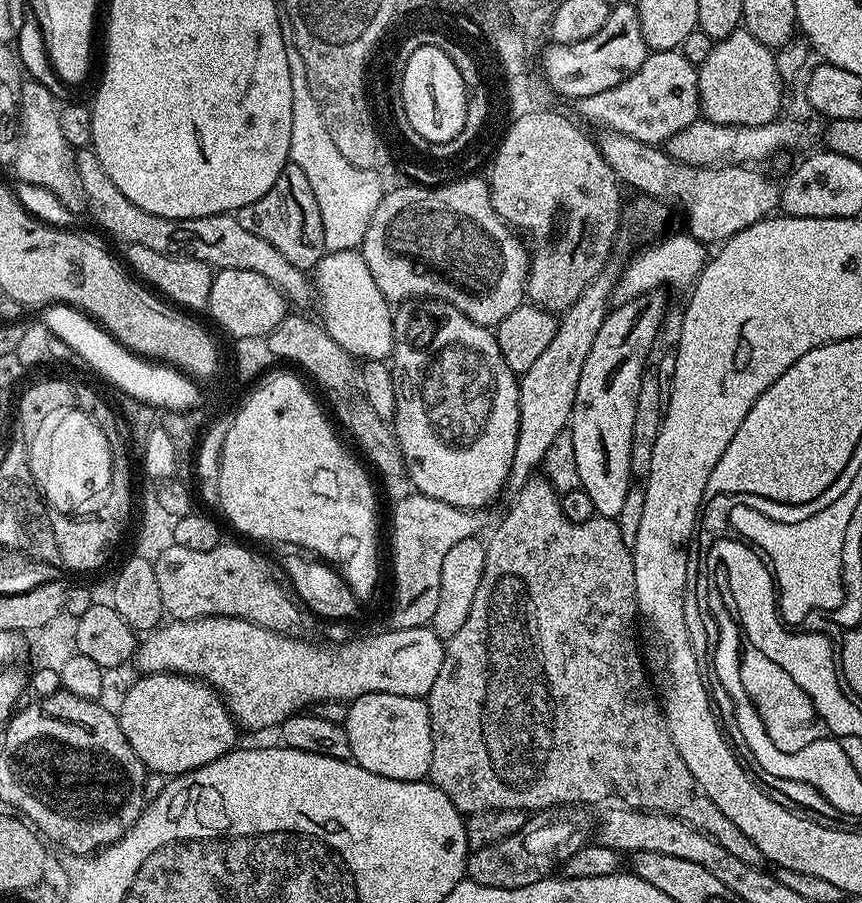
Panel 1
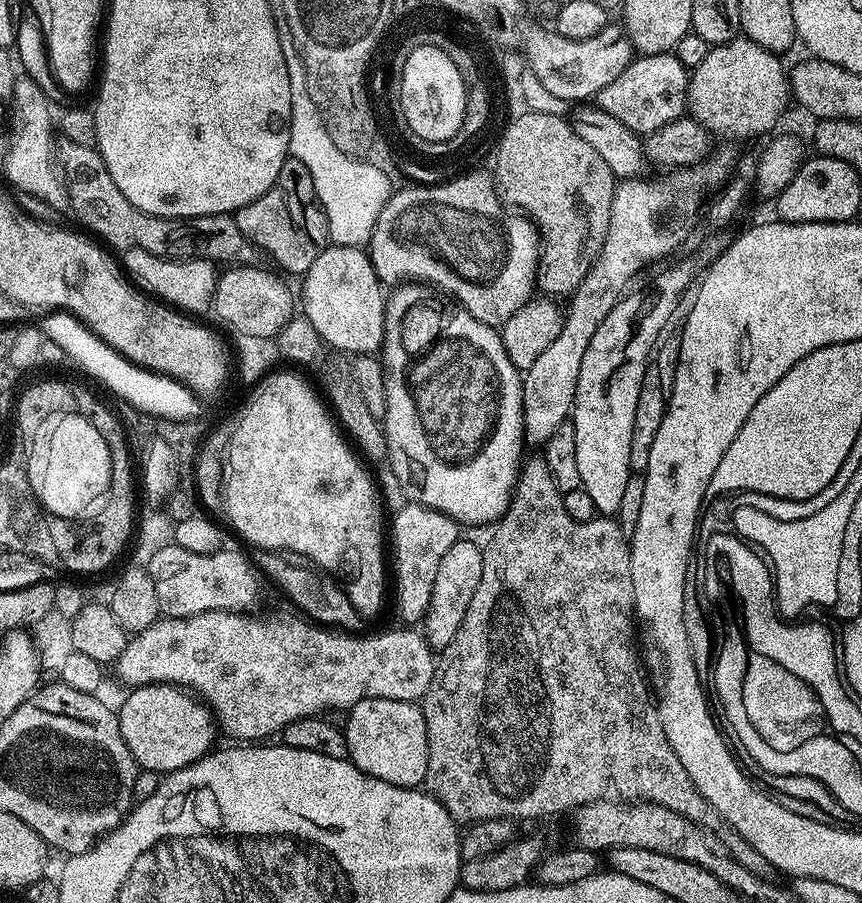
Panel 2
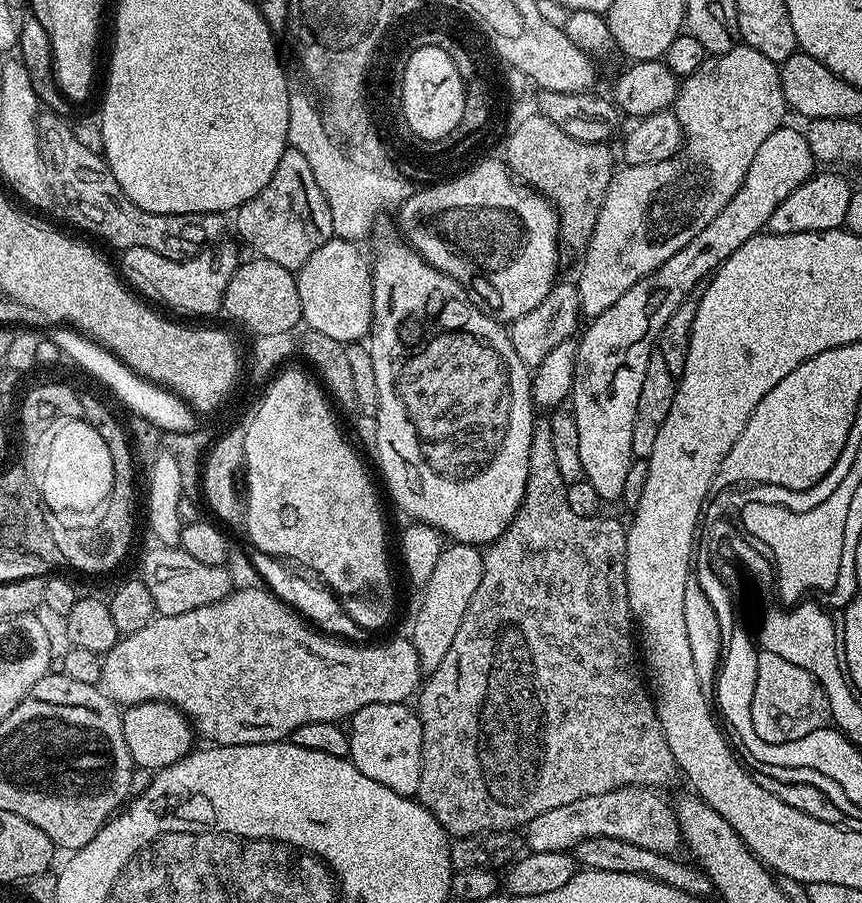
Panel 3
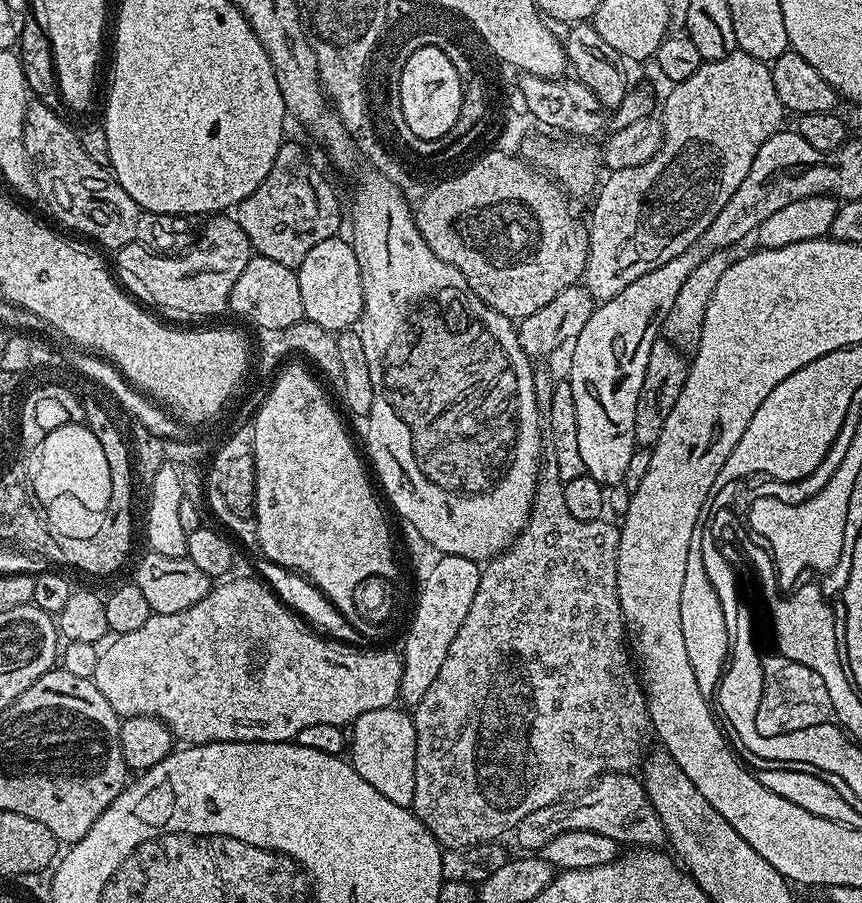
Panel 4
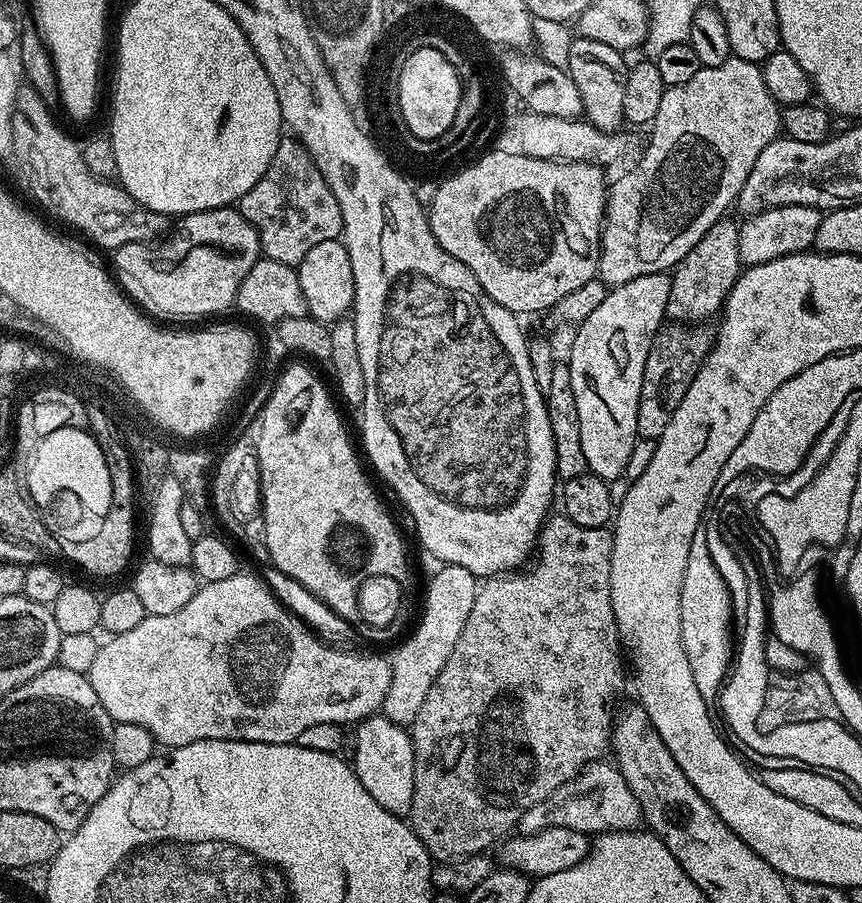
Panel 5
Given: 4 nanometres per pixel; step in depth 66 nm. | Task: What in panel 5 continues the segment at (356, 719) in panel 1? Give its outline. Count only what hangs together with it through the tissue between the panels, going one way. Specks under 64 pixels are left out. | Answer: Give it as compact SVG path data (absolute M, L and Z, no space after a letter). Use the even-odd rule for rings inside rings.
M382 714L367 716L354 729L358 734L358 750L350 760L357 778L382 810L390 810L390 814L401 818L407 817L414 802L414 746L409 729L387 720Z

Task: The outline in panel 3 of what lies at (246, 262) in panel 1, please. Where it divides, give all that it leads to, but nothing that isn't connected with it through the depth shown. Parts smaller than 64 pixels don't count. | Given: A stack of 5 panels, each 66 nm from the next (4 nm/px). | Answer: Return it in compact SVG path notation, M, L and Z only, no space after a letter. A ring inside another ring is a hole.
M42 114L36 119L36 133L38 134L38 146L40 157L44 163L44 173L48 179L48 189L52 192L53 201L62 211L68 215L72 224L101 236L108 244L113 244L116 250L142 246L146 250L154 250L154 254L162 254L167 260L189 260L191 256L197 256L206 248L223 241L225 217L219 212L191 212L190 214L154 214L144 212L118 186L114 174L108 169L108 162L99 152L86 150L86 146L78 143L74 138L69 121L67 119Z

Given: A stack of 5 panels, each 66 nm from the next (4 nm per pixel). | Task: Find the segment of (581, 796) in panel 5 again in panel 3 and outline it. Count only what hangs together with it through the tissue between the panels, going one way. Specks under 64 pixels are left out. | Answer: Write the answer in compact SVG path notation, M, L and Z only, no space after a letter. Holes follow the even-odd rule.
M615 788L606 794L570 802L570 806L554 806L554 810L538 814L538 818L524 825L522 840L528 852L567 852L584 840L605 836L671 856L682 848L680 827L673 805L660 796L663 795L651 788Z

